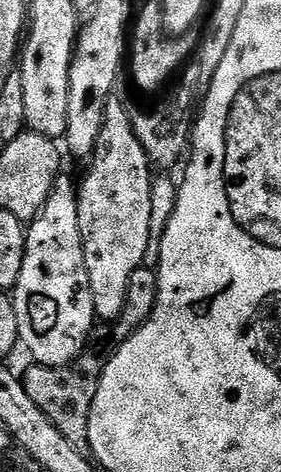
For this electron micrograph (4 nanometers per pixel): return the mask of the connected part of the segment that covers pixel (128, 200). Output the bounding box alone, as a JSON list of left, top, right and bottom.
[77,101,155,321]

